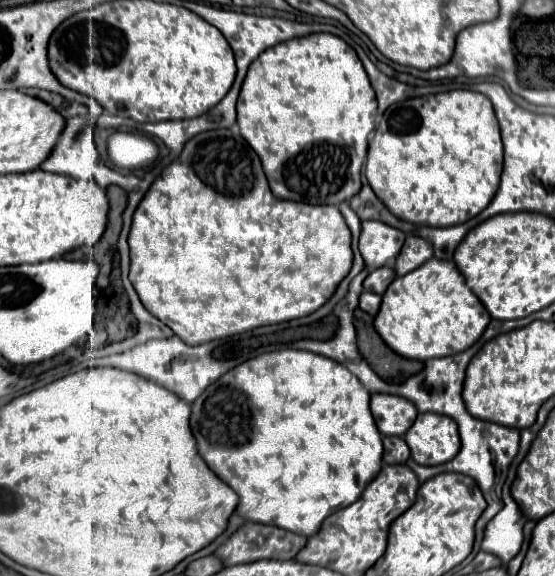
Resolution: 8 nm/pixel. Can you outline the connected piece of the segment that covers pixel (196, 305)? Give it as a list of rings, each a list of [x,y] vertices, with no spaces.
[[[231,129],[195,135],[179,159],[163,169],[133,215],[129,247],[129,279],[141,303],[187,345],[311,315],[331,299],[353,263],[351,231],[339,209],[277,199],[267,185],[261,159]]]

